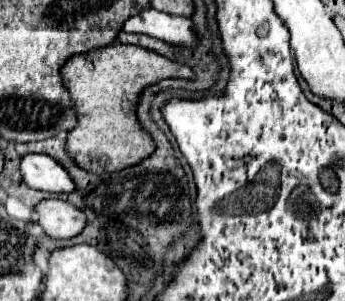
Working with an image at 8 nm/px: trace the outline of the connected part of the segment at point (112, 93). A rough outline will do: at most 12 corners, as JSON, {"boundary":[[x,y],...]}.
{"boundary":[[137,45],[61,69],[79,123],[67,151],[113,173],[153,155],[137,121],[145,87],[195,79]]}

